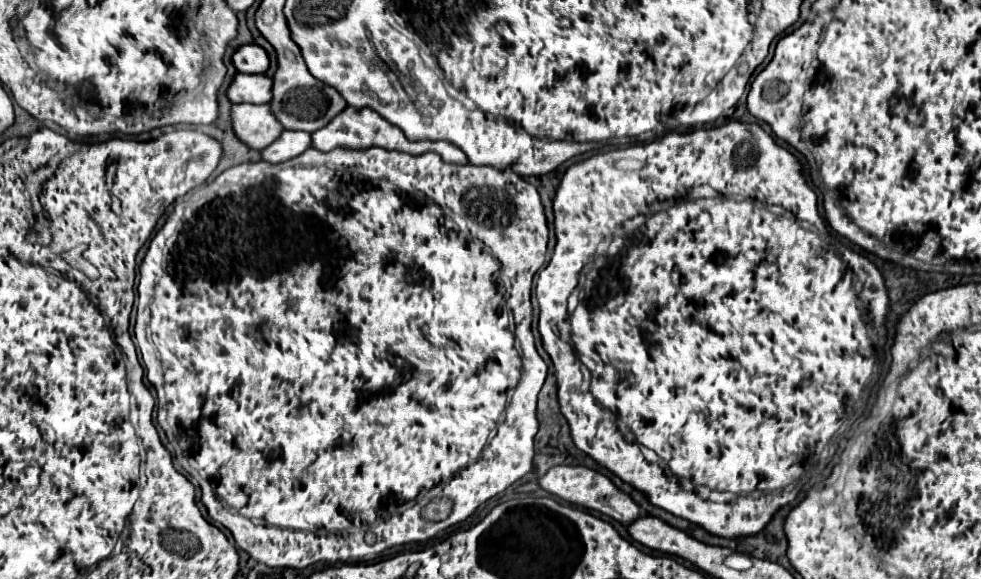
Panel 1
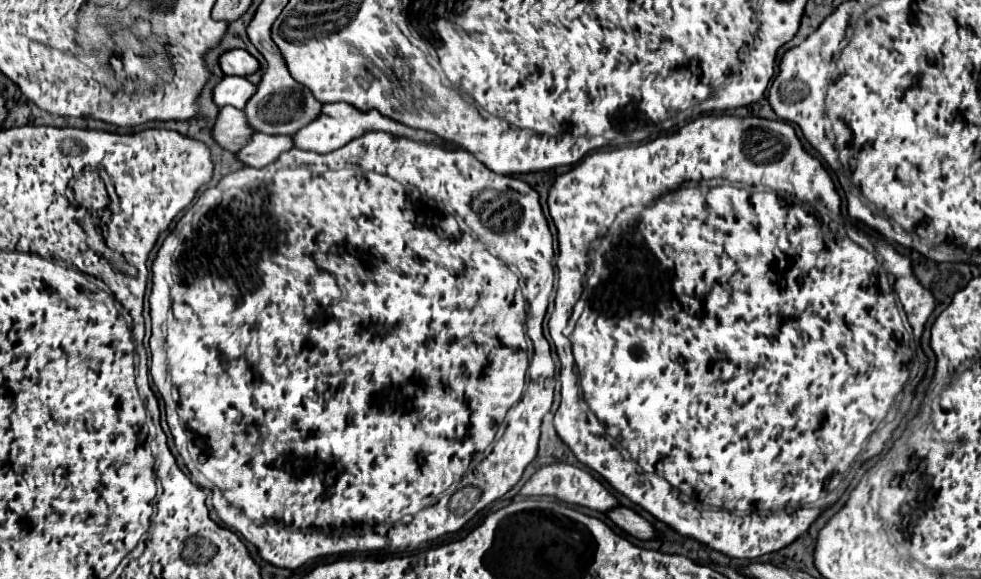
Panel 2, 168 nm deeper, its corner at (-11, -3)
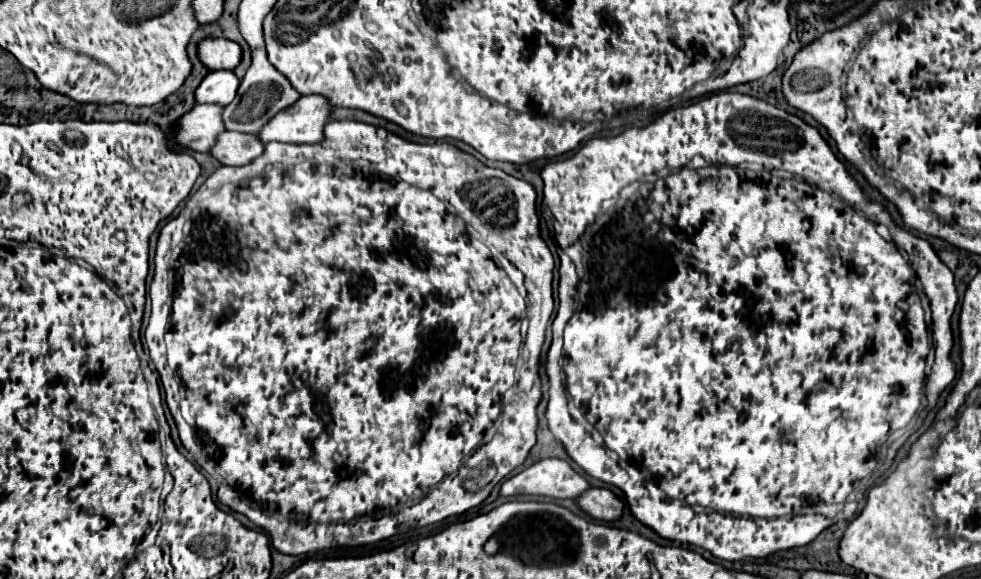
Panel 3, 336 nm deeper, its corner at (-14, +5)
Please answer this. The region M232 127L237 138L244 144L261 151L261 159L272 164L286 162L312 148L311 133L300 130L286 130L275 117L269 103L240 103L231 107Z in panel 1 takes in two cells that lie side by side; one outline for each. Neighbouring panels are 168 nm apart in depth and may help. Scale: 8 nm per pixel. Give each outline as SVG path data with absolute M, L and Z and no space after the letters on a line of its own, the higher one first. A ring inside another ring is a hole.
M234 103L231 107L231 118L237 138L259 151L276 142L285 129L275 117L269 103Z
M284 129L276 142L270 143L270 146L261 151L261 159L272 164L286 162L310 148L311 133Z

